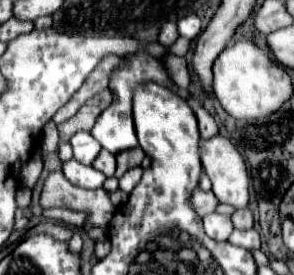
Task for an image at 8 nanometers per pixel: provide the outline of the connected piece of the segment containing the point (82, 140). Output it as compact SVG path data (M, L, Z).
M79 131L71 137L69 141L73 145L73 157L83 163L83 165L91 165L95 161L95 157L101 151L101 145L95 141L95 137L87 131Z

